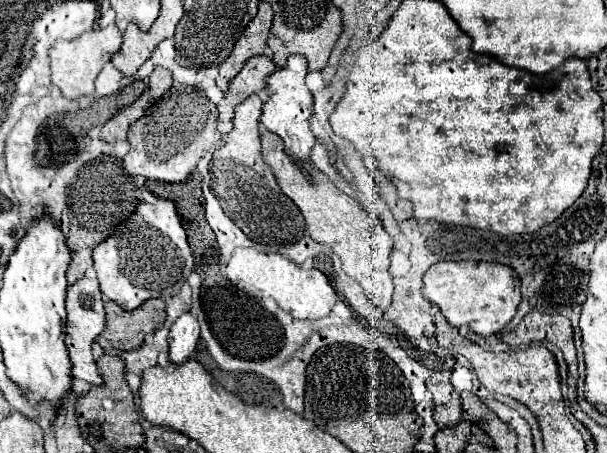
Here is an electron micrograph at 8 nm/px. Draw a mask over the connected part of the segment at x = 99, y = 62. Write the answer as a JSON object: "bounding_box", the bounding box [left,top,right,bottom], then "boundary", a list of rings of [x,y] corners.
{"bounding_box":[50,24,122,100],"boundary":[[[110,24],[108,28],[94,28],[90,32],[84,32],[76,40],[64,40],[64,42],[60,42],[58,46],[54,46],[50,50],[52,82],[70,100],[76,100],[80,96],[92,96],[94,94],[94,80],[96,80],[98,72],[120,50],[120,46],[122,46],[122,34],[116,28],[116,24]]]}

